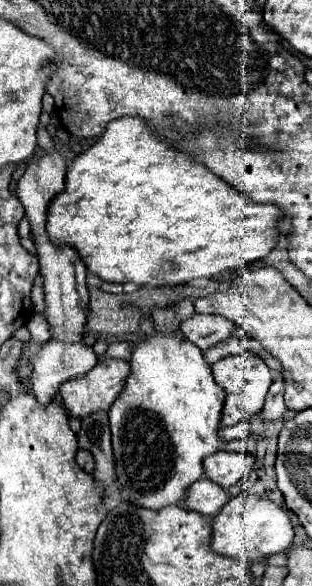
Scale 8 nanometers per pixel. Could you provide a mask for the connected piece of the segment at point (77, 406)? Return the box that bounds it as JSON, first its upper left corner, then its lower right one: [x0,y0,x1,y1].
[61,358,129,418]

